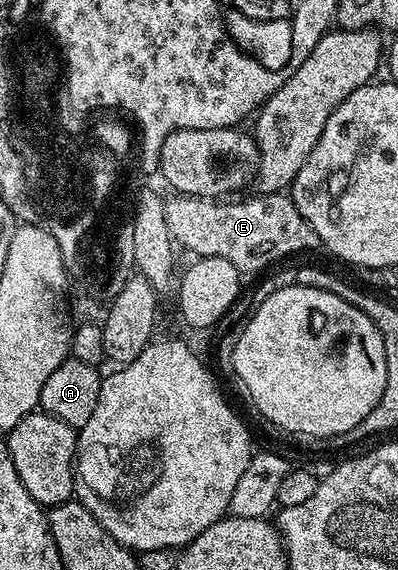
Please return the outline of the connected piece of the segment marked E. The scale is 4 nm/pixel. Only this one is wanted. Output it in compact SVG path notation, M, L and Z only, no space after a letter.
M278 192L276 194L258 194L258 193L254 193L252 195L253 198L245 198L242 200L242 202L233 202L233 201L237 201L237 200L214 200L212 198L196 198L195 196L191 196L190 194L177 194L176 196L173 196L173 199L168 199L168 201L165 202L165 219L167 220L167 228L169 229L168 232L168 237L172 238L174 243L176 243L176 245L178 247L181 246L183 249L185 250L190 250L191 253L193 253L193 256L196 256L197 258L222 258L223 260L231 260L231 264L235 264L235 268L237 270L240 270L242 275L245 276L249 276L249 274L253 274L256 272L256 270L261 270L264 271L266 268L272 267L274 264L277 263L273 263L272 262L277 262L280 260L280 258L285 258L288 256L288 254L297 254L300 252L300 250L313 250L313 249L318 249L319 243L317 240L317 234L314 232L314 230L311 228L311 224L307 221L307 220L303 220L303 216L299 216L299 208L295 208L295 204L293 203L293 199L292 197L290 197L290 195L288 193L285 192Z

